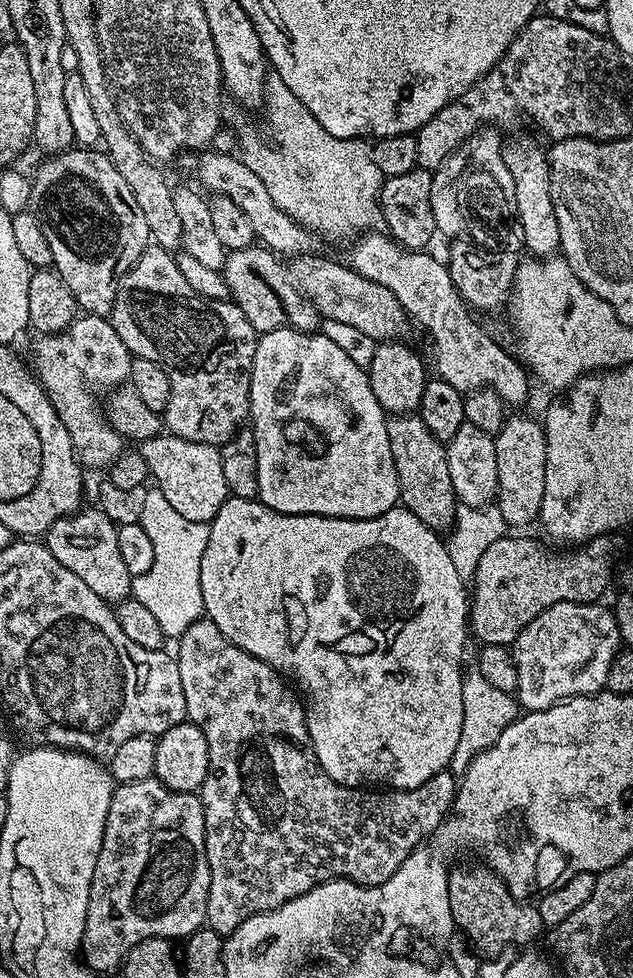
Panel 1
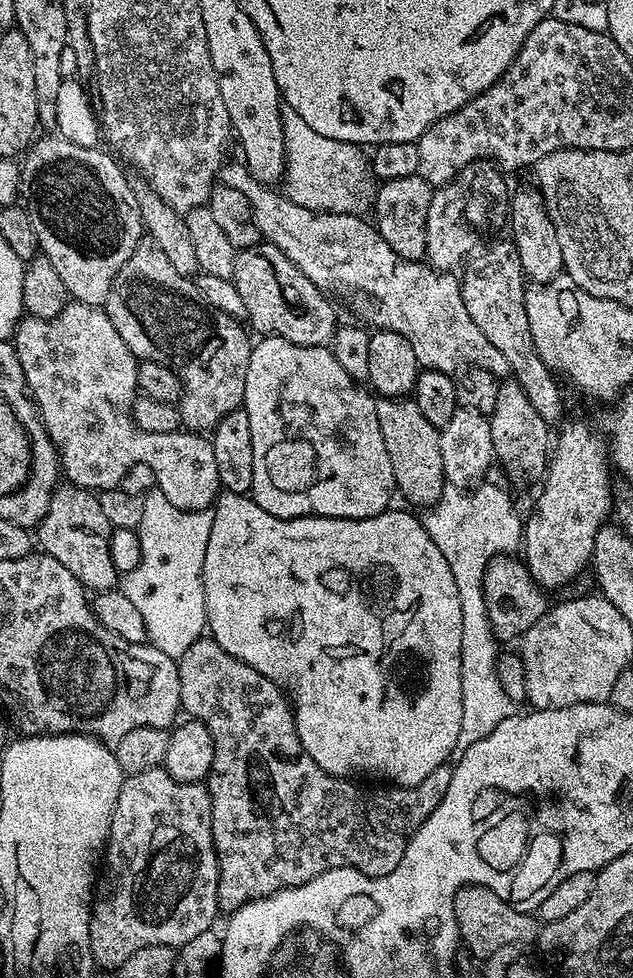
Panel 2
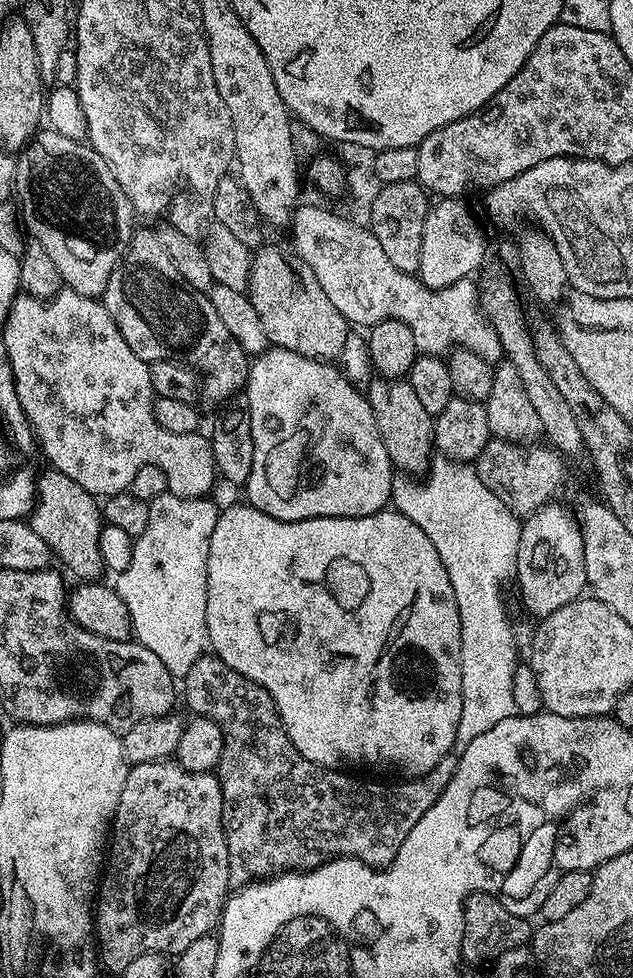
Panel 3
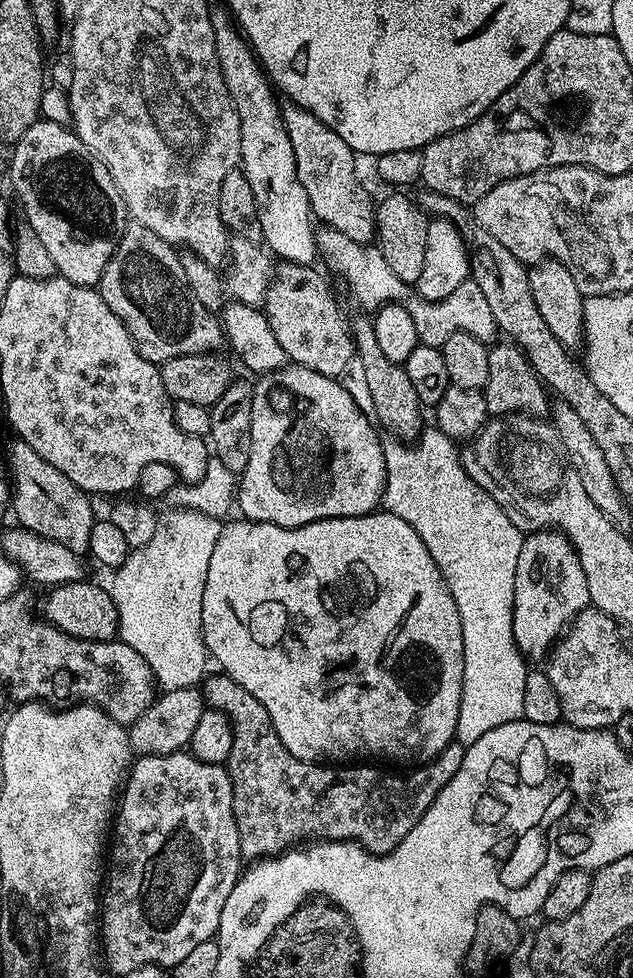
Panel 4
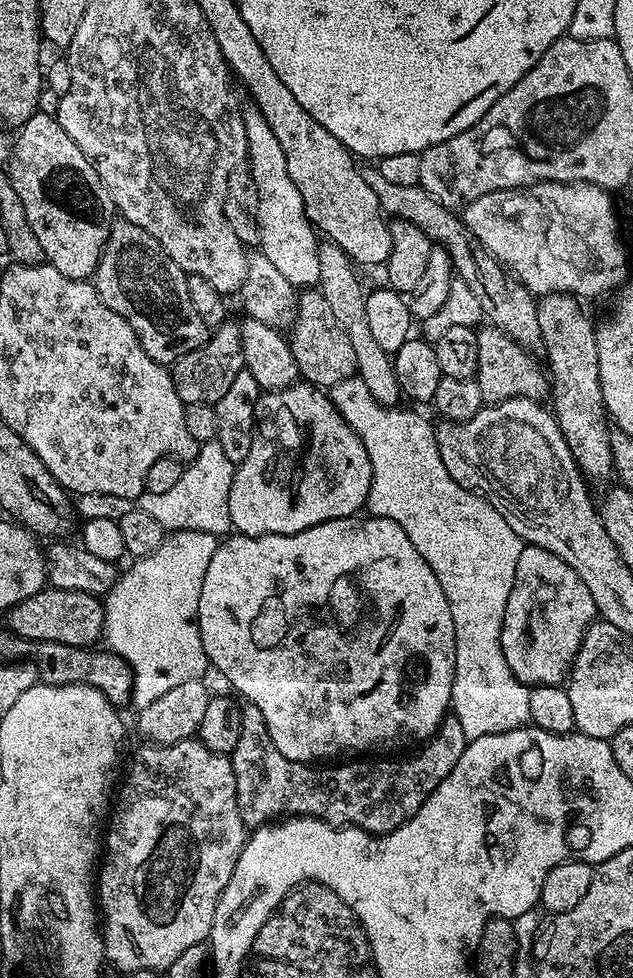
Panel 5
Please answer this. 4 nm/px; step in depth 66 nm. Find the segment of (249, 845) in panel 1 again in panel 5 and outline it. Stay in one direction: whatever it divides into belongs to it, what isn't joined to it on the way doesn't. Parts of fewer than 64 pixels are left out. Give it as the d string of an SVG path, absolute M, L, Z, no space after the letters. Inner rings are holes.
M245 703L241 707L242 734L238 746L230 754L234 766L236 801L242 814L245 829L255 830L263 825L293 816L311 816L327 824L361 828L381 837L402 826L430 798L430 794L458 766L458 758L466 750L469 740L462 734L462 726L454 715L447 715L440 730L419 749L413 760L399 764L396 758L384 758L381 764L364 764L360 780L348 768L331 772L328 766L299 764L288 760L278 751L278 746L268 733L262 710Z

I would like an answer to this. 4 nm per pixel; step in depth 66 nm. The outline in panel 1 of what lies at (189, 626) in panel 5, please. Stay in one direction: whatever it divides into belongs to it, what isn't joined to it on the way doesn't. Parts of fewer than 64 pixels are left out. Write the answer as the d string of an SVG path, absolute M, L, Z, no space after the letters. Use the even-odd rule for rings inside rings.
M155 486L148 488L139 524L150 538L153 562L150 570L141 576L132 577L131 599L142 602L142 606L154 614L165 637L179 638L194 621L205 615L200 571L210 530L207 524L182 518L182 514L178 514L178 510L166 502L166 494L162 494L162 490Z

